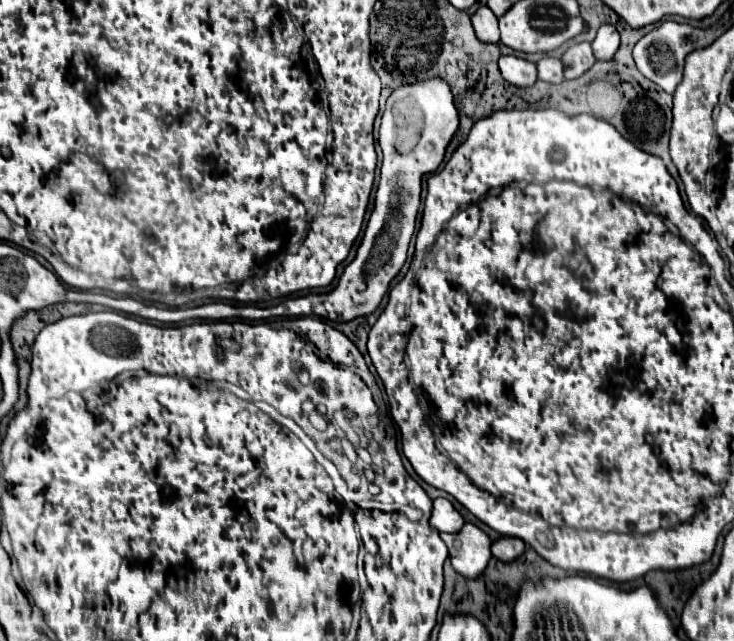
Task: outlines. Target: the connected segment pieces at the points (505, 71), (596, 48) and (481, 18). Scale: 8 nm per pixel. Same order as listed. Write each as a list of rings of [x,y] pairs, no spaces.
[[[503,55],[499,59],[499,69],[505,81],[509,81],[515,87],[531,87],[537,79],[535,79],[535,65],[519,59],[515,55]]]
[[[613,25],[599,27],[597,37],[591,43],[591,49],[593,49],[595,59],[601,59],[601,61],[611,59],[615,55],[615,51],[619,49],[619,33],[615,31],[615,27]]]
[[[479,7],[475,11],[475,15],[471,17],[475,35],[479,41],[483,43],[499,43],[499,25],[497,25],[497,17],[493,15],[491,9],[487,7]]]

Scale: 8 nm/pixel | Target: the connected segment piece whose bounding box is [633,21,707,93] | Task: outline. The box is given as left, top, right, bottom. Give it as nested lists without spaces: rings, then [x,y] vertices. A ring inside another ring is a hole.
[[[665,21],[661,23],[657,29],[653,29],[651,33],[647,33],[633,49],[633,57],[637,63],[637,69],[651,79],[653,83],[657,83],[663,91],[673,93],[675,87],[679,85],[681,77],[683,77],[683,65],[685,65],[685,57],[695,51],[705,47],[707,41],[703,37],[703,31],[689,31],[689,25],[683,23],[675,23],[675,21]]]

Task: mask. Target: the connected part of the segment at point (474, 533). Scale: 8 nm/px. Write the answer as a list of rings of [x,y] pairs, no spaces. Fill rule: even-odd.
[[[465,523],[457,533],[441,533],[449,549],[453,569],[463,577],[481,575],[491,559],[491,539],[473,523]]]

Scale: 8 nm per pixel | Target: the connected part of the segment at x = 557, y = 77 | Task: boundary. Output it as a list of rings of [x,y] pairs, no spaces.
[[[543,57],[537,63],[537,79],[547,81],[547,83],[561,83],[563,81],[563,67],[559,59],[553,57]]]

